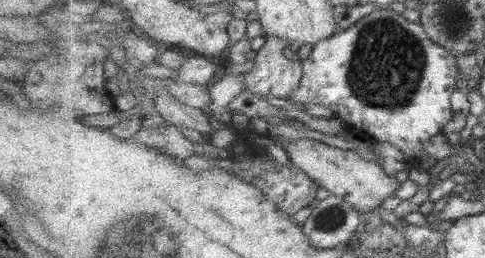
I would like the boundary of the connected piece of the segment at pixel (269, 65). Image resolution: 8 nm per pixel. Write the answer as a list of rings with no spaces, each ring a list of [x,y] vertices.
[[[279,36],[265,38],[265,44],[257,51],[254,67],[244,74],[245,90],[262,97],[271,94],[289,100],[291,92],[301,85],[303,63],[284,56],[284,50],[290,43],[286,39]]]

